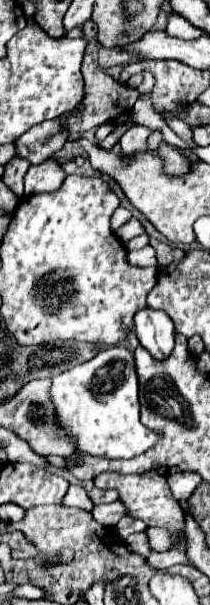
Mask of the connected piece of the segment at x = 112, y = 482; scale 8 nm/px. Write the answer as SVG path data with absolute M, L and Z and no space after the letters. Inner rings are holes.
M148 471L146 475L114 475L114 473L102 473L98 479L94 479L96 487L100 489L116 489L120 491L120 499L124 501L128 515L142 519L148 527L162 527L168 531L170 535L170 549L182 549L186 551L186 543L184 539L176 539L176 533L182 531L184 527L184 513L180 503L174 499L166 477L160 475L158 471Z

